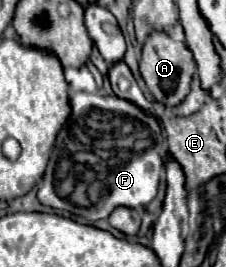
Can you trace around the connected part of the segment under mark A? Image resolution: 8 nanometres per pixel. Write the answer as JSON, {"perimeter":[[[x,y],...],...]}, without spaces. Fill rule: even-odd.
{"perimeter":[[[153,30],[147,36],[147,42],[143,44],[143,56],[141,56],[139,68],[141,68],[143,80],[153,96],[157,100],[161,100],[165,106],[177,106],[189,94],[189,84],[197,70],[197,64],[195,64],[195,58],[185,40],[175,42],[175,40],[171,40],[171,36],[165,30]]]}

